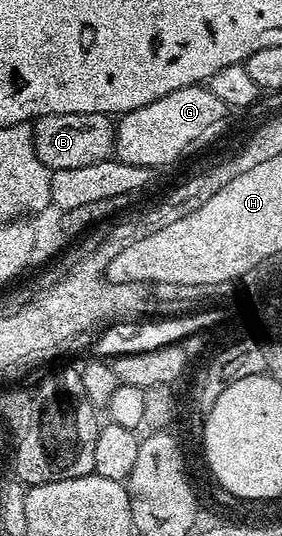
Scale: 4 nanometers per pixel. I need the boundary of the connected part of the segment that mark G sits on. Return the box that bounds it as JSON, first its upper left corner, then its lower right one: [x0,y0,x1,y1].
[115,84,227,170]

